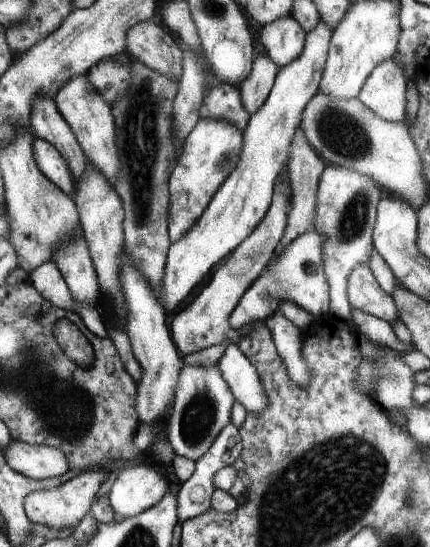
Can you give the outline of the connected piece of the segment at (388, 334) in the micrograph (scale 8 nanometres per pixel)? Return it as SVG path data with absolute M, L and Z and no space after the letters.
M351 311L351 325L355 327L355 331L359 335L365 335L369 341L373 341L379 347L387 347L395 353L413 351L413 345L405 345L397 339L391 323L375 317L375 315L367 315L363 311Z

